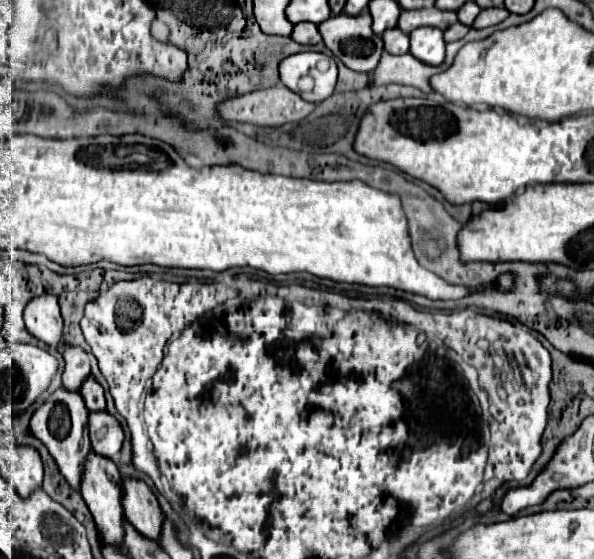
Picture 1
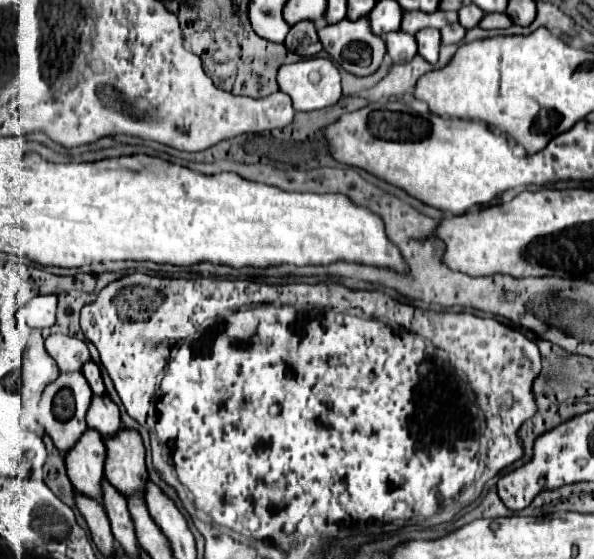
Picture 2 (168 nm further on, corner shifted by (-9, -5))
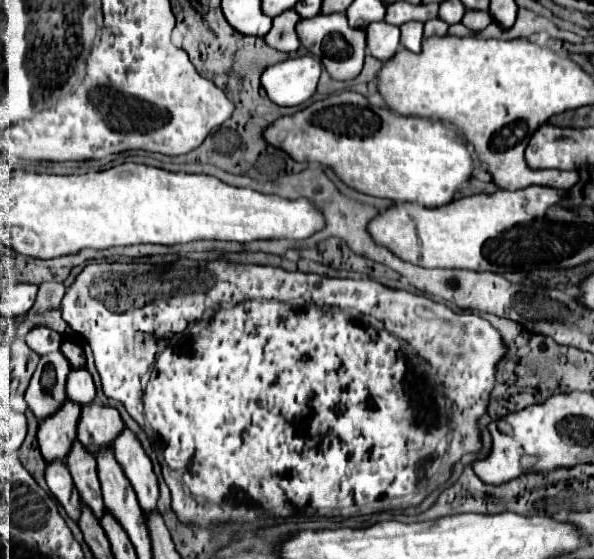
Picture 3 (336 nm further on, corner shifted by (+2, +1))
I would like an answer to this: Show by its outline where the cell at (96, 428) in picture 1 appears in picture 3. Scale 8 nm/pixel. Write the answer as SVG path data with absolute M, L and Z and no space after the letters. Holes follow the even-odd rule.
M76 368L68 374L68 398L78 404L90 404L96 398L92 376L86 368Z

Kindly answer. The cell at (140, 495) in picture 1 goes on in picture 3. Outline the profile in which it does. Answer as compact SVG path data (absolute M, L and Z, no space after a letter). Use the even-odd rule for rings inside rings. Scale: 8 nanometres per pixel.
M92 402L88 406L82 406L80 424L76 426L76 438L94 454L104 446L110 446L122 432L122 428L124 424L116 408Z

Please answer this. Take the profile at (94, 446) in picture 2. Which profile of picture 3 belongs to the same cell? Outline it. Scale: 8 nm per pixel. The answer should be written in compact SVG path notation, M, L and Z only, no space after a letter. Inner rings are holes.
M64 400L56 414L44 418L38 424L38 446L44 460L52 462L56 458L64 460L70 452L72 442L76 440L76 422L80 418L80 404Z

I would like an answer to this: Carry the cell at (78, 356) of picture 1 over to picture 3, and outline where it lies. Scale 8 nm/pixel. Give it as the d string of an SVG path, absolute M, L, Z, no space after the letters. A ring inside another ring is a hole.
M36 326L26 334L26 344L36 352L36 354L48 354L48 352L56 352L60 350L62 344L62 336L58 332L54 332L52 328L46 326Z

